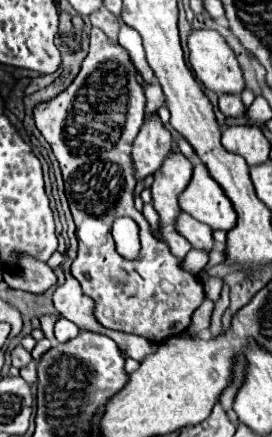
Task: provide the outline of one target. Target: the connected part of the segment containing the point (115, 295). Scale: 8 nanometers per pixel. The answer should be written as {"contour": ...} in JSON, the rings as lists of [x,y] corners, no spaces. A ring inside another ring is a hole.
{"contour":[[[92,34],[92,44],[78,76],[56,98],[38,104],[34,108],[34,120],[40,134],[52,146],[52,152],[62,168],[66,198],[70,202],[70,210],[76,222],[76,236],[80,242],[78,256],[72,262],[72,274],[80,282],[84,294],[88,294],[94,300],[94,318],[104,328],[126,334],[138,334],[152,342],[162,342],[170,336],[184,332],[190,326],[194,310],[204,300],[204,290],[200,278],[178,266],[178,258],[172,256],[172,252],[162,240],[156,240],[152,236],[148,222],[134,208],[132,192],[136,180],[132,178],[132,164],[128,160],[128,152],[132,150],[132,142],[138,136],[140,126],[144,124],[144,106],[144,88],[136,80],[136,68],[128,52],[116,42],[112,42],[108,36]],[[118,216],[130,216],[140,226],[142,256],[136,262],[128,262],[120,254],[116,254],[110,228]]]}

